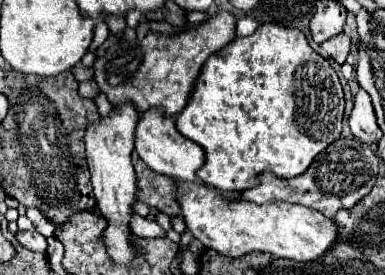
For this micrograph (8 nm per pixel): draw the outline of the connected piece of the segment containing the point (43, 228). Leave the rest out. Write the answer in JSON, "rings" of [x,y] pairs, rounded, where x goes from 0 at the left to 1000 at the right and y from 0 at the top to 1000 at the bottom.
{"rings":[[[73,756],[68,764],[68,785],[83,804],[94,840],[117,865],[140,855],[145,833],[143,822],[109,778],[109,771],[104,771],[104,764],[96,756]]]}

